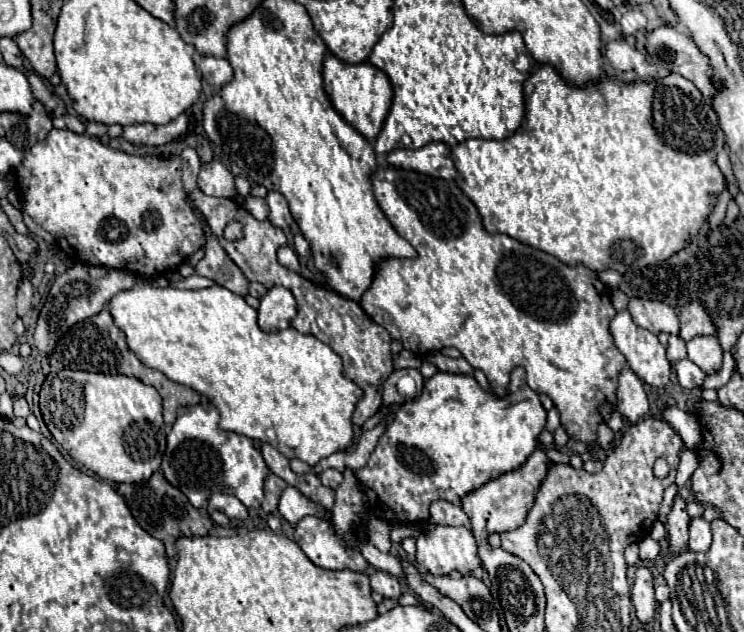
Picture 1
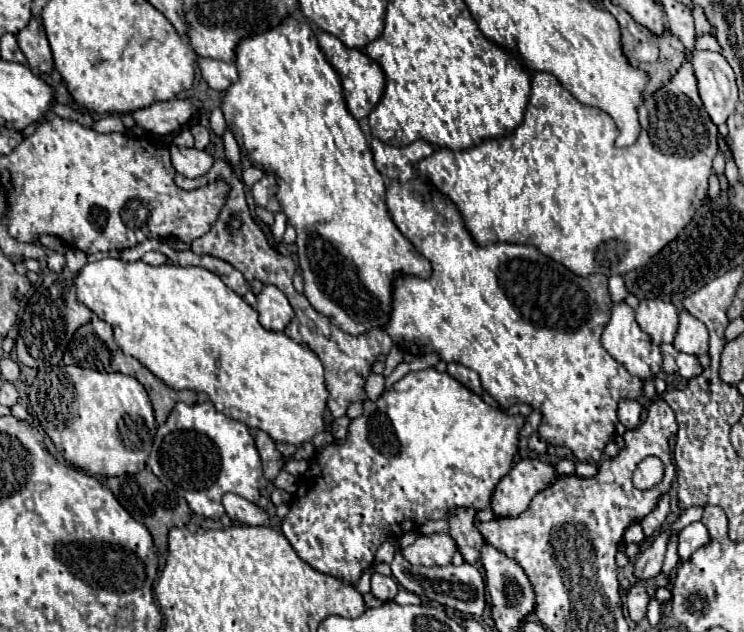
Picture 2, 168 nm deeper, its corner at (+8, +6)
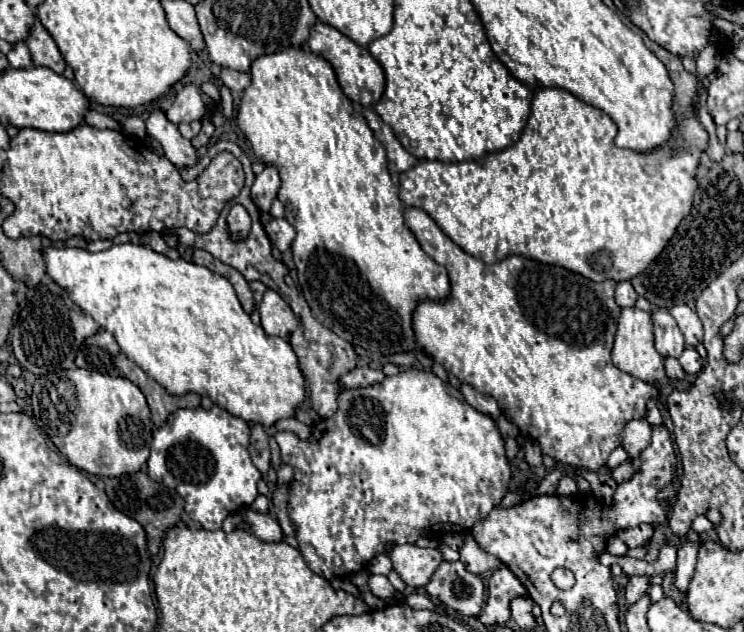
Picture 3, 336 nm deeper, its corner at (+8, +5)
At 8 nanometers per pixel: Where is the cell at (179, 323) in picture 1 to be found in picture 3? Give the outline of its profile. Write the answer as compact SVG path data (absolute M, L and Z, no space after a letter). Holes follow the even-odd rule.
M133 243L113 245L111 249L107 249L103 253L89 253L85 249L69 249L69 247L49 247L49 249L43 251L43 259L47 263L47 275L55 283L59 283L63 289L67 289L67 293L71 295L71 299L73 299L75 305L79 305L83 311L87 311L101 327L105 327L107 331L111 331L115 335L121 351L131 361L135 361L149 377L153 377L159 385L163 385L167 389L167 393L171 393L171 395L185 395L185 393L207 395L213 403L217 403L219 407L223 407L231 415L241 417L247 423L259 423L263 427L271 427L279 419L295 417L297 407L305 401L305 377L303 377L303 373L299 369L297 355L293 353L291 345L285 339L281 339L281 337L269 337L263 331L261 325L255 325L251 321L251 317L243 311L243 307L241 307L241 303L239 303L239 299L237 299L235 289L231 287L231 283L225 277L221 277L219 273L215 273L215 271L211 271L207 267L195 265L191 261L185 261L185 259L169 259L165 255L155 253L153 249L149 249L145 245L133 245Z

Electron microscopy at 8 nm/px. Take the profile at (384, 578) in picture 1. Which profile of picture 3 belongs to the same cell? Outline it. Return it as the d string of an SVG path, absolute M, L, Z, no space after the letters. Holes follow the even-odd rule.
M371 575L369 577L369 589L375 597L385 599L385 601L395 597L395 587L389 583L389 579L385 575Z

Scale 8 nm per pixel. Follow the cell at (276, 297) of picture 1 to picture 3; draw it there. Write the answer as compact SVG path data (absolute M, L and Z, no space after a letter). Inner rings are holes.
M271 289L265 291L263 301L259 305L259 313L261 313L261 327L265 329L267 335L277 335L287 339L299 327L299 321L293 315L291 307L277 291Z

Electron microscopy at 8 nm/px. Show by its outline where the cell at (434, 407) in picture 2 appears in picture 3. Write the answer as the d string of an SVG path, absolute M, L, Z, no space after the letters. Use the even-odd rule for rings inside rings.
M425 369L401 371L393 377L385 377L385 381L381 381L377 385L363 387L363 389L341 389L337 415L333 415L331 419L323 419L319 425L315 425L311 439L301 441L293 433L287 433L287 431L277 433L275 439L281 447L281 461L295 467L295 477L291 481L291 495L289 495L287 511L289 511L289 519L297 527L295 537L299 543L299 553L303 555L307 567L327 581L333 581L335 577L357 573L363 567L367 567L369 561L373 557L377 557L379 553L389 555L391 547L403 545L403 543L415 543L417 537L437 539L447 533L469 531L475 521L479 521L491 513L491 509L507 493L509 481L511 481L511 467L509 467L509 459L505 453L505 441L499 433L497 421L481 411L475 411L455 387L451 387L449 383L441 381L435 373L425 371Z

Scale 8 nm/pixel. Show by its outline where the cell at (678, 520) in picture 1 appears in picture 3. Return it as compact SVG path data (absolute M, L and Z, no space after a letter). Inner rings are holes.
M633 575L629 577L629 583L625 587L625 599L627 603L635 603L637 599L641 599L649 589L649 577L647 575Z

